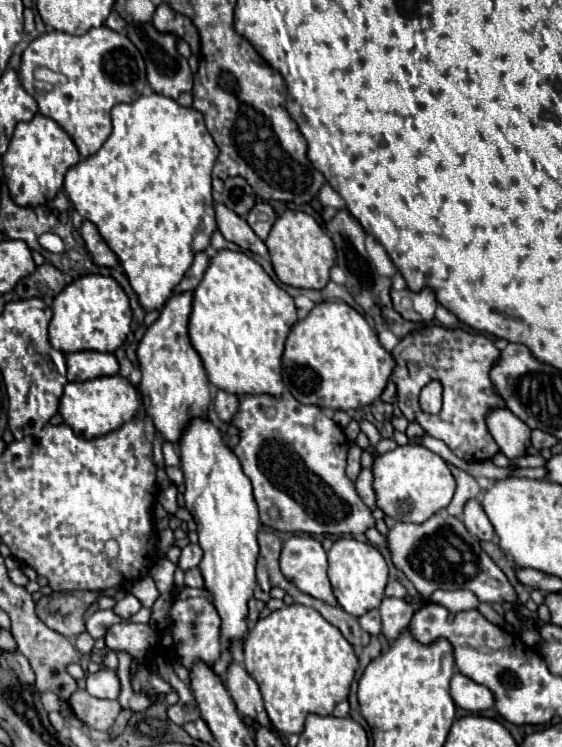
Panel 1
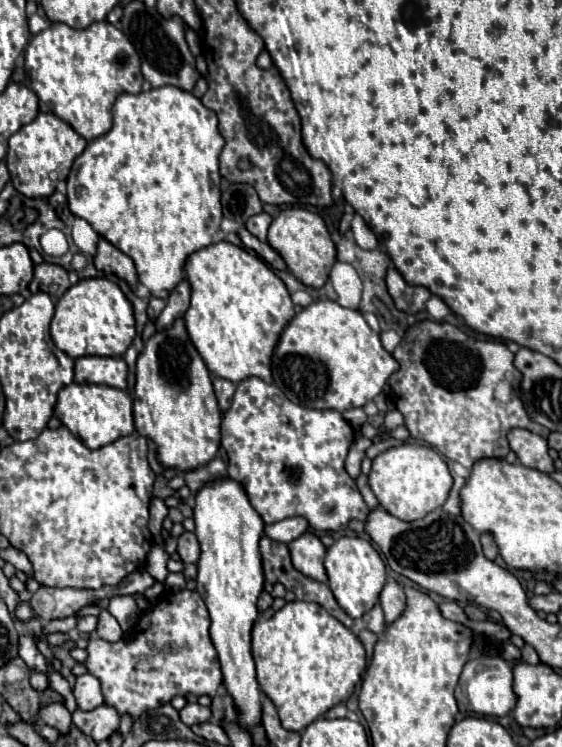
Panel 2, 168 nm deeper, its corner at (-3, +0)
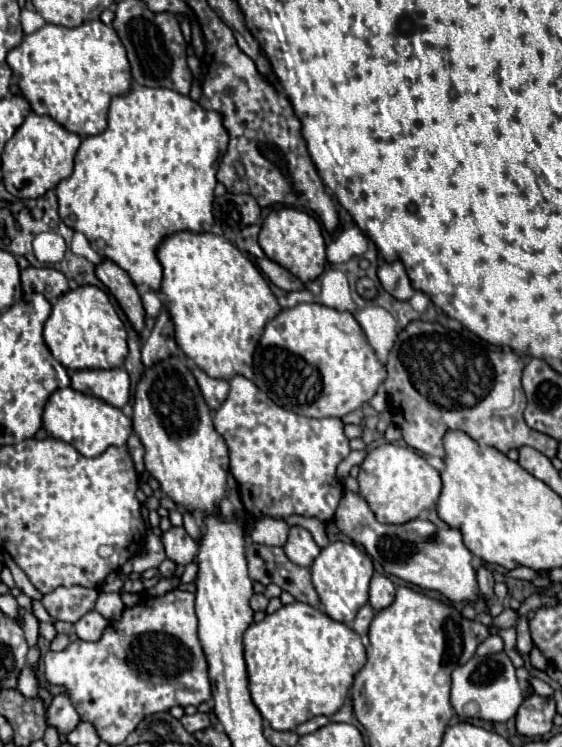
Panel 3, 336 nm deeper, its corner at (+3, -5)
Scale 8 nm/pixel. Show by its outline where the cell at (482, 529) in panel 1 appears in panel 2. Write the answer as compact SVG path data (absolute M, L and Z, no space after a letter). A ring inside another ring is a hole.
M484 533L484 535L480 535L480 541L482 541L484 557L486 557L486 559L490 559L490 561L494 561L494 559L496 559L496 555L498 555L498 547L496 547L494 539L492 539L488 533Z

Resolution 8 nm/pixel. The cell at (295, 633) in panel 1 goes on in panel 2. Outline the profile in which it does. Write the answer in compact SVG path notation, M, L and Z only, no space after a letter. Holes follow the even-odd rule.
M290 601L276 611L274 617L256 621L252 627L252 657L256 663L258 683L264 695L274 703L282 727L288 731L302 731L330 707L344 703L354 693L354 687L366 669L366 651L360 639L336 617L326 613L324 607L308 601Z

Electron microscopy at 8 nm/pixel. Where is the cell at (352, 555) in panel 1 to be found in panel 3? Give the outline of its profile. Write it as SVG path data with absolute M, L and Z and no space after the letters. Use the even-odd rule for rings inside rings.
M332 542L310 566L312 572L312 584L320 596L320 602L324 606L324 612L342 624L350 624L356 618L356 612L368 602L368 584L374 574L372 560L364 550L354 546L352 542Z

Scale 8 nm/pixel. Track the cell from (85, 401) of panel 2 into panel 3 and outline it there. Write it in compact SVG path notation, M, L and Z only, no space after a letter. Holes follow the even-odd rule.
M62 388L52 392L46 402L42 422L52 438L72 444L86 458L100 456L108 446L124 446L128 436L132 434L132 420L120 408L100 398L76 392L74 388Z

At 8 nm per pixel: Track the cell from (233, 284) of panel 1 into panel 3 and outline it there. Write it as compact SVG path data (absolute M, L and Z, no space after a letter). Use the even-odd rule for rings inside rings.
M178 232L166 238L158 248L158 260L164 268L162 292L168 298L166 306L176 324L178 348L182 348L182 352L210 378L230 380L232 376L242 374L252 380L252 352L256 350L256 340L260 340L264 324L272 320L272 316L278 316L278 312L282 310L256 264L248 256L244 256L234 244L210 232Z

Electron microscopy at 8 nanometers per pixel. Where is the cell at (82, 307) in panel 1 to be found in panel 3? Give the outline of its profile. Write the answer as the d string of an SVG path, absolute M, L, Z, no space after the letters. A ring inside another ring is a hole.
M80 286L66 292L52 306L52 316L44 324L44 340L52 356L68 370L120 368L128 354L126 328L108 294L98 286Z

